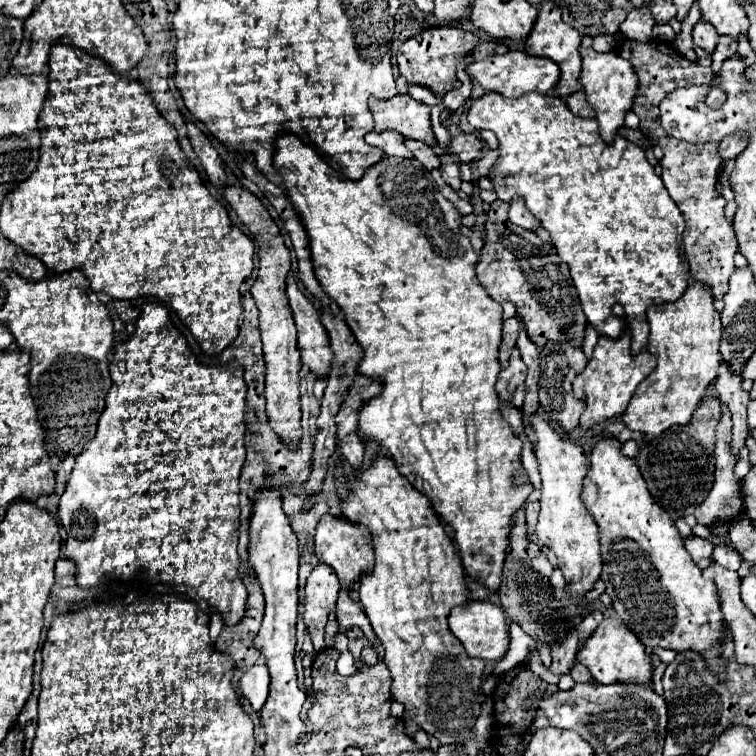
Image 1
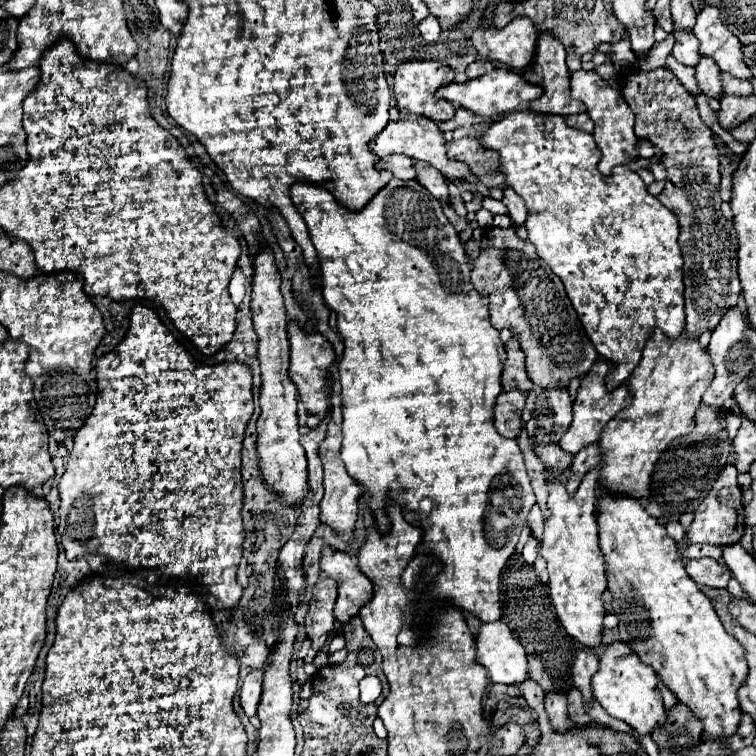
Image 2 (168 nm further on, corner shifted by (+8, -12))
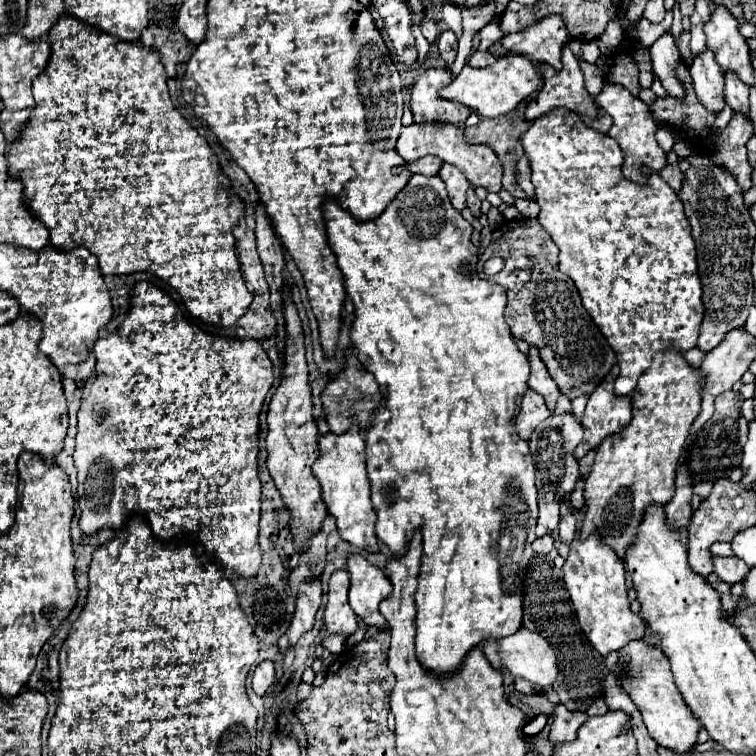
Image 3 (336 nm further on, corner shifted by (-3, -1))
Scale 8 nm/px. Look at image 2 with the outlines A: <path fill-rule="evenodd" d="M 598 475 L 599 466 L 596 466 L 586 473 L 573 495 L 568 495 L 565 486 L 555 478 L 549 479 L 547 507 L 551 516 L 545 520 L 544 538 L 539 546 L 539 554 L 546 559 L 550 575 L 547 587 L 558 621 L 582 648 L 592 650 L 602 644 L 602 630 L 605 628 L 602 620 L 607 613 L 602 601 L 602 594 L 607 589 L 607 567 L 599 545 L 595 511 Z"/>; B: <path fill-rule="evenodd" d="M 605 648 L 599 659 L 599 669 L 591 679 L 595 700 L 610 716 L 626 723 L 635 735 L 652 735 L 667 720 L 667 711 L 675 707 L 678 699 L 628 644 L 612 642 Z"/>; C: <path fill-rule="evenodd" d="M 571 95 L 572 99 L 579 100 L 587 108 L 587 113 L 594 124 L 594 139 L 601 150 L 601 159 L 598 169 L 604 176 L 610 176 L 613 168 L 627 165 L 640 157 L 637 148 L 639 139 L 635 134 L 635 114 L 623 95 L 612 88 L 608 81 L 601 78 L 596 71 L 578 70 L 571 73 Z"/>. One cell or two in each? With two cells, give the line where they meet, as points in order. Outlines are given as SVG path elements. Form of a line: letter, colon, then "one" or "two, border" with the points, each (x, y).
A: one
B: two, border (658, 678), (655, 686), (662, 698), (663, 707), (667, 710)
C: one

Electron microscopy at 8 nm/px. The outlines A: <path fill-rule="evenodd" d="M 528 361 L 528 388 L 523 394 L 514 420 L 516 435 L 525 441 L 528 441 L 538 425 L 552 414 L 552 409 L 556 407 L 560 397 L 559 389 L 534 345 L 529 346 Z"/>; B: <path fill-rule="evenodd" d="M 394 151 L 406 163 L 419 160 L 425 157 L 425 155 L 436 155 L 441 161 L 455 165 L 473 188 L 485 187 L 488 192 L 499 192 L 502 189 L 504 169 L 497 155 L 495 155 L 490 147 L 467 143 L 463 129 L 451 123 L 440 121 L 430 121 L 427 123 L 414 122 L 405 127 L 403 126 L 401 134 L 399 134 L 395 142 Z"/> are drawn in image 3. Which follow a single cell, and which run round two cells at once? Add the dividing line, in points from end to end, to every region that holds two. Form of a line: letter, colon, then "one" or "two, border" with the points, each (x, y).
A: two, border (527, 388), (536, 391), (551, 410)
B: one

